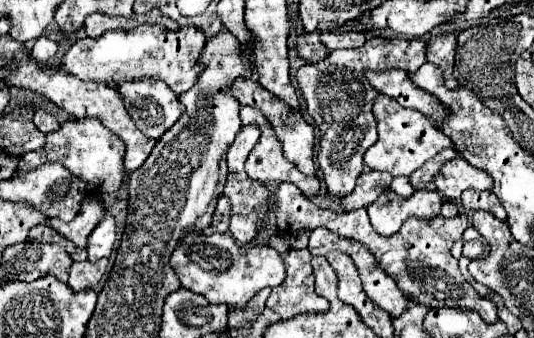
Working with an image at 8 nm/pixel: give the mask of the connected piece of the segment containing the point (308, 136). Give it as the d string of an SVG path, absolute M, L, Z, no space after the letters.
M291 109L291 139L281 139L285 157L297 165L297 169L305 175L315 173L313 163L313 127L303 119L301 113L293 113Z

